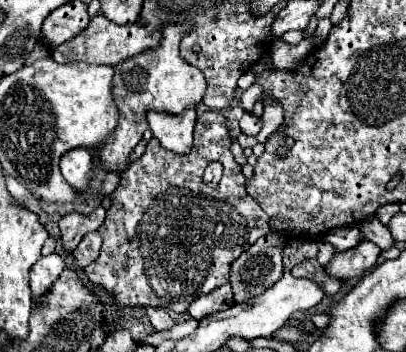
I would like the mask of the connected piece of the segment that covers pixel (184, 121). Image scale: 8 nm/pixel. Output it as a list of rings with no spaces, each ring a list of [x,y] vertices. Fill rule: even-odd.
[[[195,107],[185,109],[181,115],[149,111],[147,119],[153,137],[159,139],[161,147],[179,155],[187,155],[187,151],[191,151],[193,129],[195,129]]]

